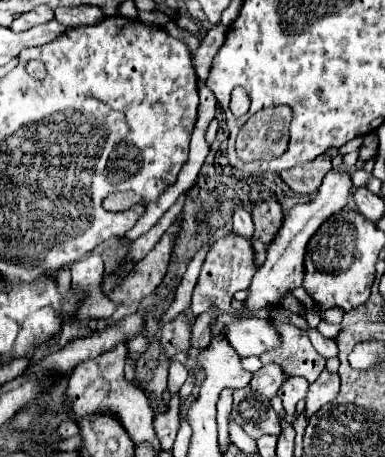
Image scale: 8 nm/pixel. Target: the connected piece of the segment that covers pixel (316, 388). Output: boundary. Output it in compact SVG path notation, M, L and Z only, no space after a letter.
M324 370L316 382L308 386L308 396L306 396L306 410L318 410L324 404L332 402L340 390L340 378L338 374L330 374Z

